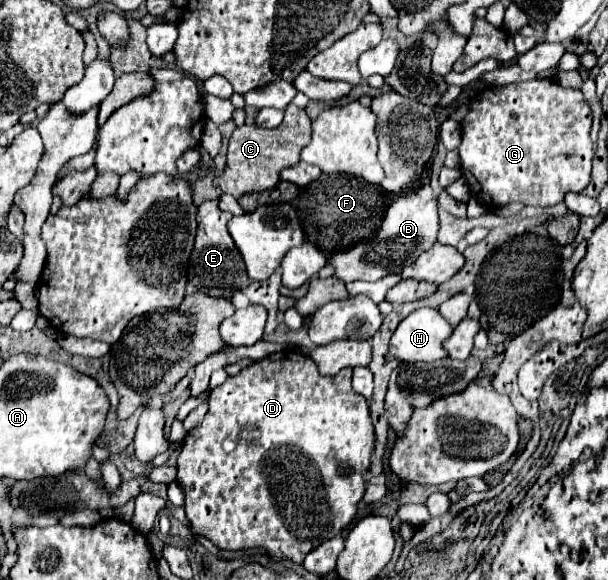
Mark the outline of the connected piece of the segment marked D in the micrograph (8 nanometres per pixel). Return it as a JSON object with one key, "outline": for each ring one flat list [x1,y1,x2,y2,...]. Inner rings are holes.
{"outline":[[289,349,251,363,239,375,229,377,221,387,213,389,213,393,209,397,209,411,207,411,205,419,187,433,187,437,183,441,183,449,177,457,177,483,181,485,181,489,185,493,185,513,193,525,193,533,207,537,221,549,263,547,273,559,291,559,295,563,303,563,305,555,311,549,315,549,317,545,321,545,323,541,327,541,331,537,337,537,343,531,343,527,347,527,351,523,351,519,357,511,357,503,361,501,361,497,365,493,365,473,371,463,373,441,375,441,375,435,373,435,373,423,369,417,369,405,363,395,359,395,351,389,351,369,349,367,343,367,337,375,323,377,323,375,319,375,319,371,309,355,289,351],[225,441,231,441,231,449,227,449,223,445],[303,531,307,531,309,537,303,537,301,535]]}

